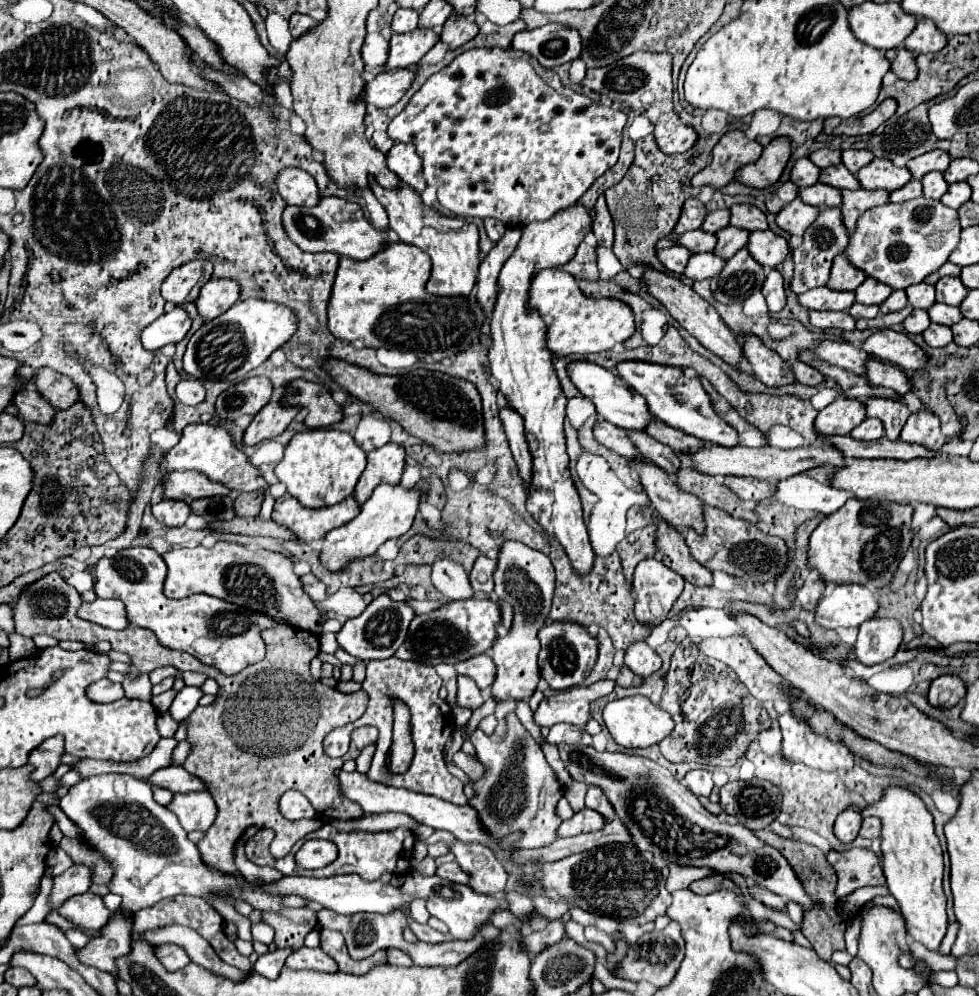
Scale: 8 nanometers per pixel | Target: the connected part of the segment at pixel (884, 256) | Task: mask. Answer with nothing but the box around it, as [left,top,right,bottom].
[842,197,960,289]

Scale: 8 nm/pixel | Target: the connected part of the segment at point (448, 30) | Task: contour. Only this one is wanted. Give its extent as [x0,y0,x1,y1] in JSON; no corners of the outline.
[440,13,478,49]

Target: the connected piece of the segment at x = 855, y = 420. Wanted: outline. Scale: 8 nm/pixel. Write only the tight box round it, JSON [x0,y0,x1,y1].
[814,399,866,437]

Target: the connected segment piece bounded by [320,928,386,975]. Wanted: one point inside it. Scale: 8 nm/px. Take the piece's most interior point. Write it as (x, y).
(332, 943)

